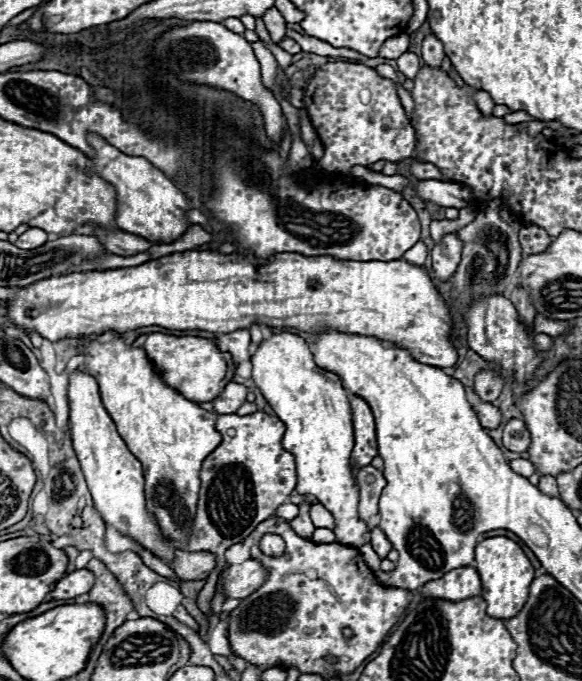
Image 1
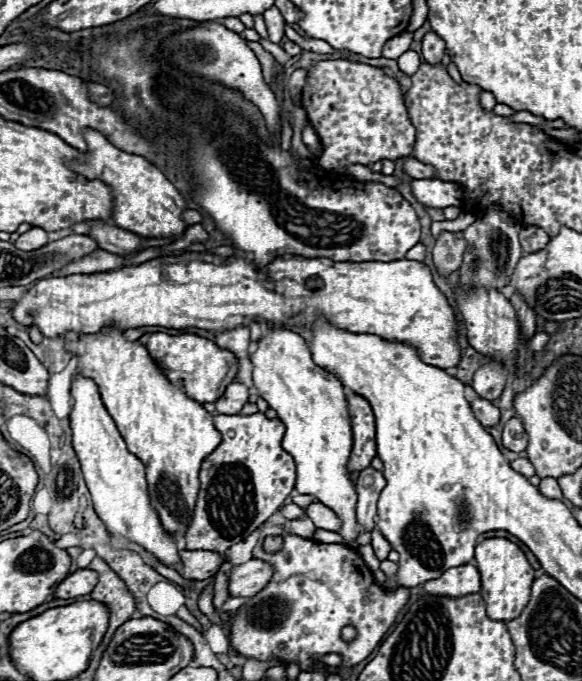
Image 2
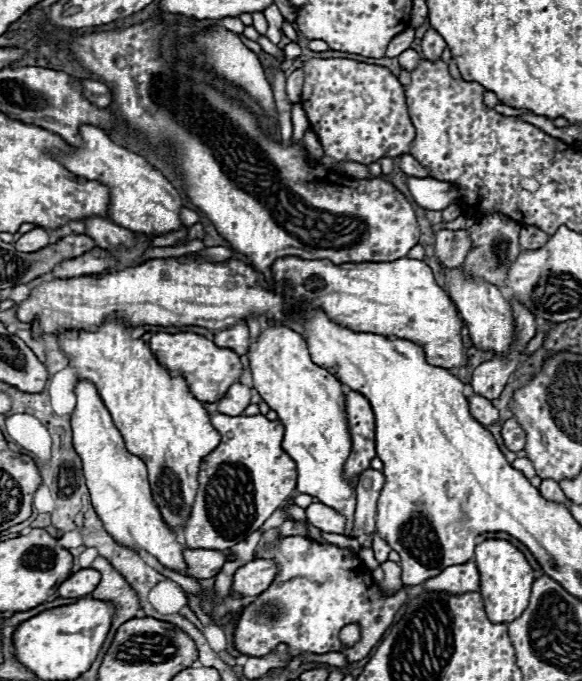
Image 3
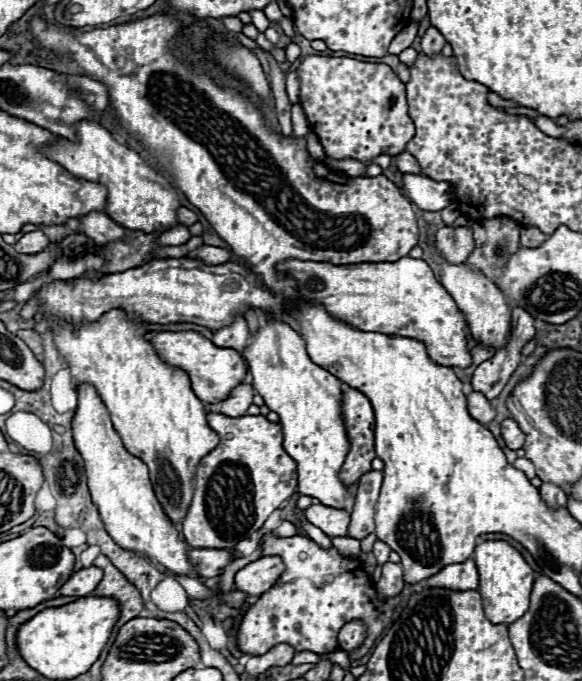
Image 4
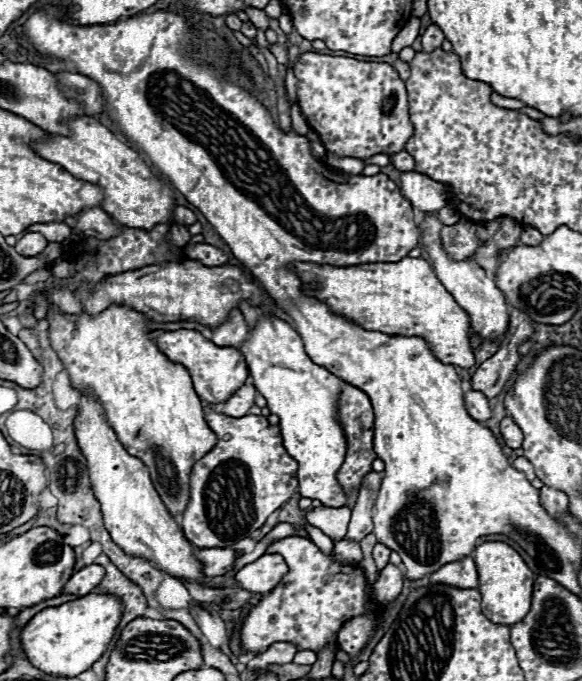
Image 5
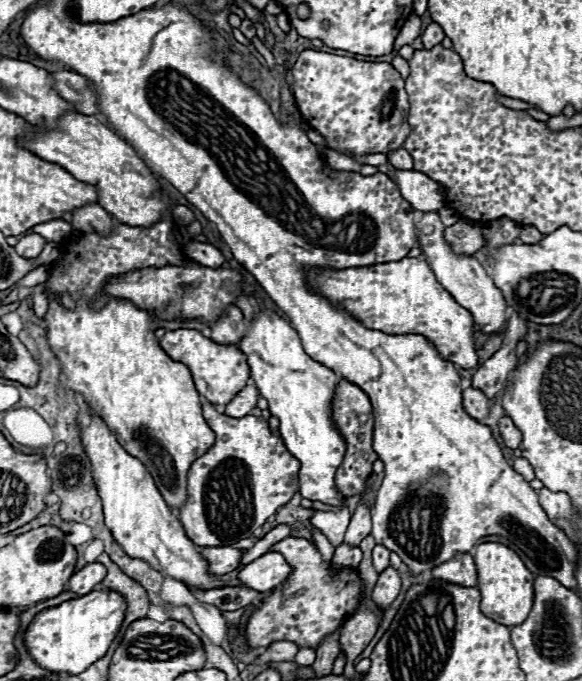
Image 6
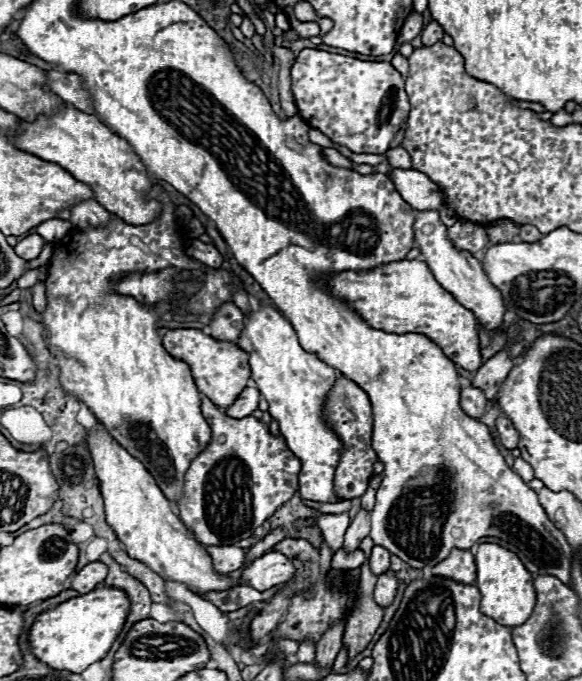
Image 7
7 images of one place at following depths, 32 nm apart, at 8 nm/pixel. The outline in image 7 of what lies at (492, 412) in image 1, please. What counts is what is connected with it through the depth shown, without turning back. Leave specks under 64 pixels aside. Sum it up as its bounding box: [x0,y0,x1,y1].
[460,386,488,418]

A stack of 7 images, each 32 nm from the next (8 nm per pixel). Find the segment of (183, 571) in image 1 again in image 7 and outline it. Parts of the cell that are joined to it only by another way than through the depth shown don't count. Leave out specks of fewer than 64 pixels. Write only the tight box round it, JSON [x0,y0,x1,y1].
[208,546,246,574]

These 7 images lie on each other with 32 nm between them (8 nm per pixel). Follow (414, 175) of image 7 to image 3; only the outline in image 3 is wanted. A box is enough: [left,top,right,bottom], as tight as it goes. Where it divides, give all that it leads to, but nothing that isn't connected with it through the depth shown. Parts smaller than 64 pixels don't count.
[406,176,458,210]

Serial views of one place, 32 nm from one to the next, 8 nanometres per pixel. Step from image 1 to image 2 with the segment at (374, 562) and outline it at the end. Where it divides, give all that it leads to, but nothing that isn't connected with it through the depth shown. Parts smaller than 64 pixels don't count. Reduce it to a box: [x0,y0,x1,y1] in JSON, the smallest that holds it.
[358,544,381,571]

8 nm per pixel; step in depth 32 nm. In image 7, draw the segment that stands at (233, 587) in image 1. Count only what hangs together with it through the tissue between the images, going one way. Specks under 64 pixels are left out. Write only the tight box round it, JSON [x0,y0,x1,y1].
[242,552,296,592]

